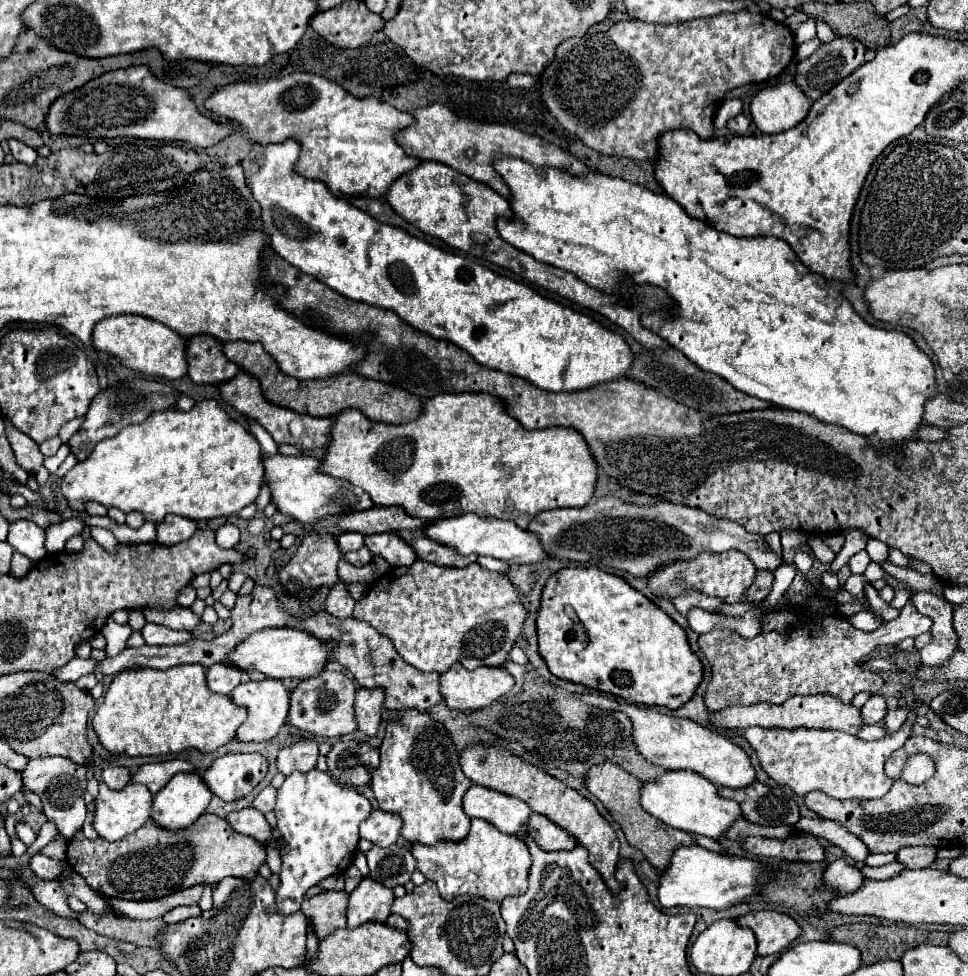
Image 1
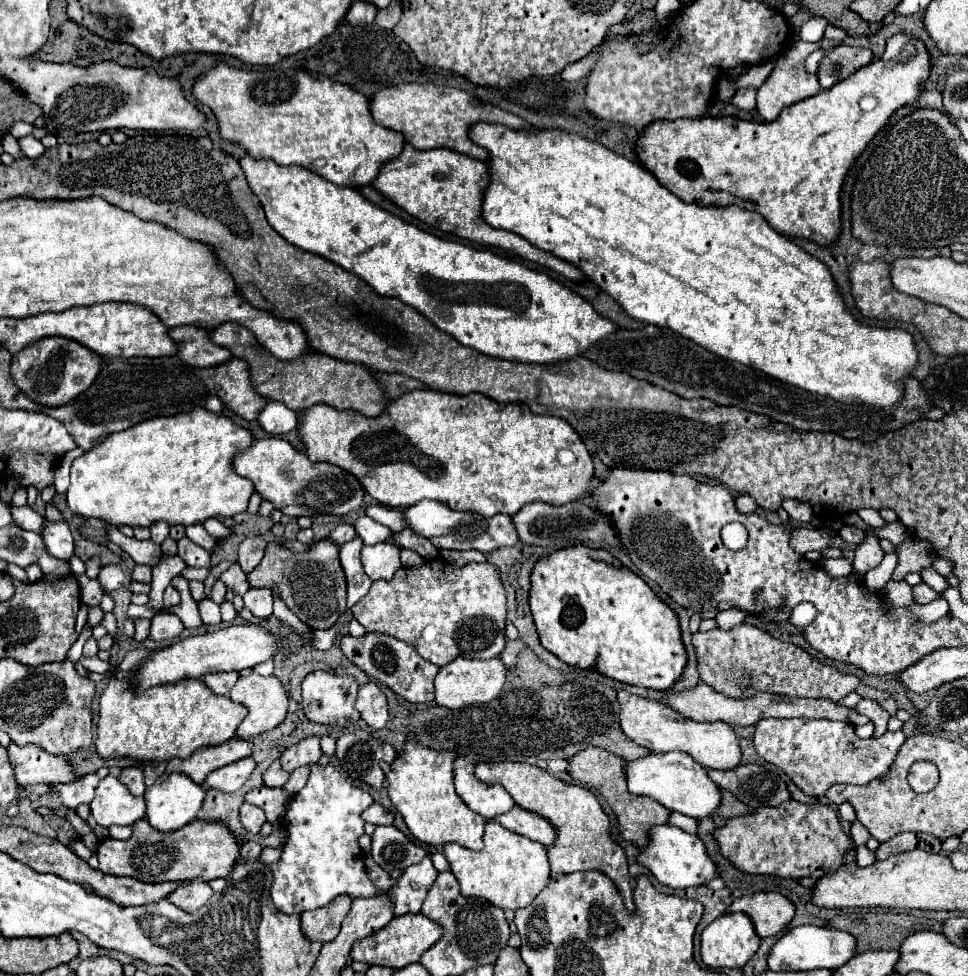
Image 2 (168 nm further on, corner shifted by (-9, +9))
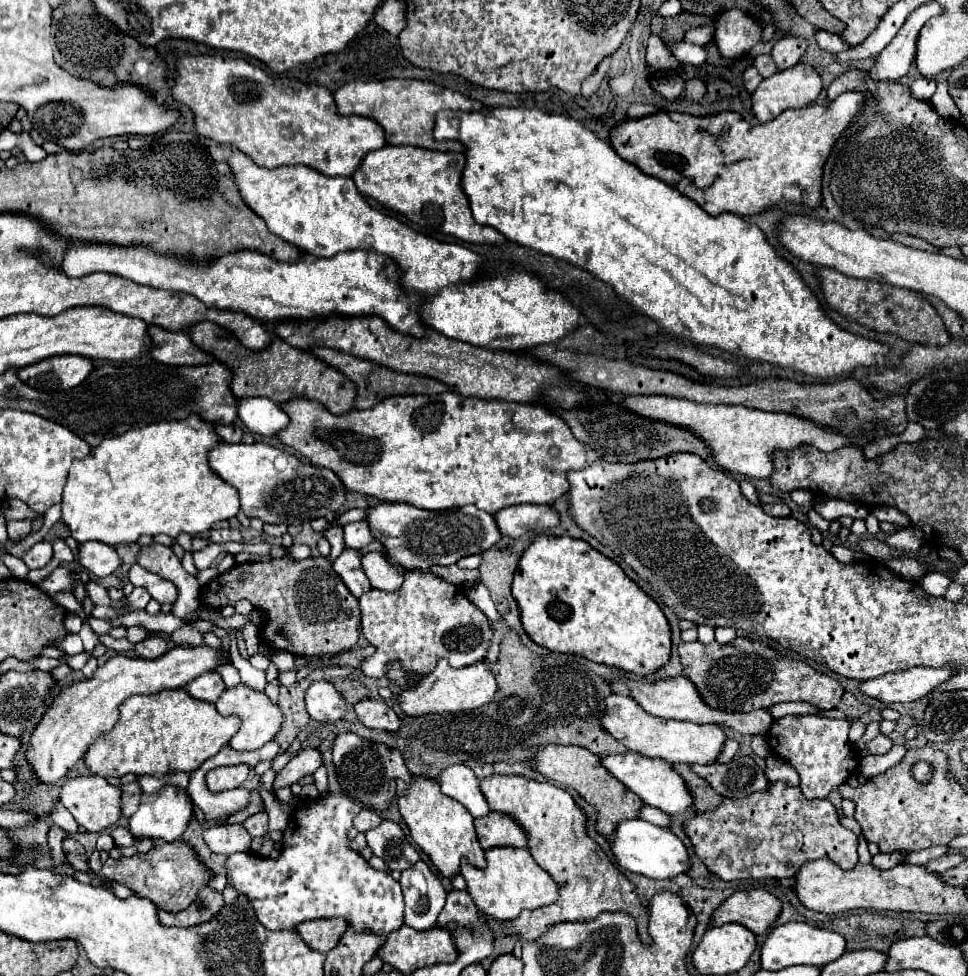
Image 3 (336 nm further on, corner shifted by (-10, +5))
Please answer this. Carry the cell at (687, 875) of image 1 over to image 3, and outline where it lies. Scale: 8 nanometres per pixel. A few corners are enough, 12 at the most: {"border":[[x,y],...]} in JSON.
{"border":[[639,818],[609,846],[621,868],[663,880],[689,870],[683,842]]}

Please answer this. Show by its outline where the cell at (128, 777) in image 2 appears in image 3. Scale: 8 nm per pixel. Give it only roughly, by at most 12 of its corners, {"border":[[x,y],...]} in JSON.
{"border":[[137,782],[121,788],[121,810],[129,818],[139,808],[141,788]]}

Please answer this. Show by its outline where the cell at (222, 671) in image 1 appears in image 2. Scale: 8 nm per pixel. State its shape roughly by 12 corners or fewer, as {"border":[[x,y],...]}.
{"border":[[238,672],[206,674],[204,684],[220,696],[228,696]]}

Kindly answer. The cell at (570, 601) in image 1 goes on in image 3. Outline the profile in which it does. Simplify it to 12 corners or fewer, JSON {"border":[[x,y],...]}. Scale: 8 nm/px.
{"border":[[539,534],[513,574],[527,636],[651,676],[665,614],[583,540]]}

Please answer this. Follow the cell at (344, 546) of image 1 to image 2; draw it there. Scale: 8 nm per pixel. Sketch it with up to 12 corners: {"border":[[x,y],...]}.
{"border":[[338,524],[330,538],[342,546],[356,538],[352,524]]}

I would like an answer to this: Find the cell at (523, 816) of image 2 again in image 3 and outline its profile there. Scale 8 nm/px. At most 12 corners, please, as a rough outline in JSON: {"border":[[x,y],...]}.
{"border":[[499,812],[475,818],[483,850],[523,848],[525,832]]}

